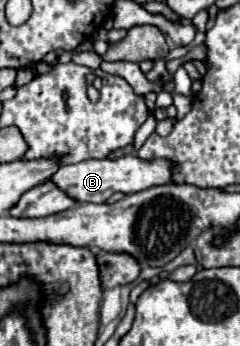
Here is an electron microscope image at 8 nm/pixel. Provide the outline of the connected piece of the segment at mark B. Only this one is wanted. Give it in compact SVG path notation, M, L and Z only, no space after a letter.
M124 155L116 161L112 161L112 159L88 159L88 161L74 163L74 165L62 165L50 177L50 181L60 191L64 191L70 199L74 199L76 203L106 203L106 199L116 191L130 195L130 193L144 191L146 187L166 185L170 181L170 163L166 163L164 159L156 159L152 163L146 163L146 161L138 159L136 155Z

